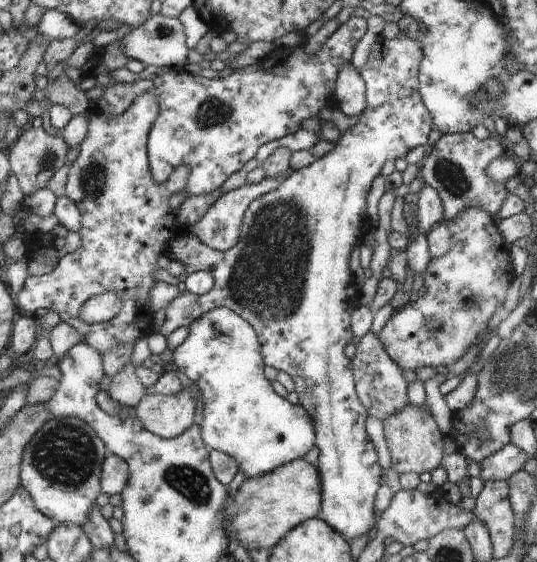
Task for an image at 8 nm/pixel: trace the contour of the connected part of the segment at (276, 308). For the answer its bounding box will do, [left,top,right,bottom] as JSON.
[152,33,435,543]

